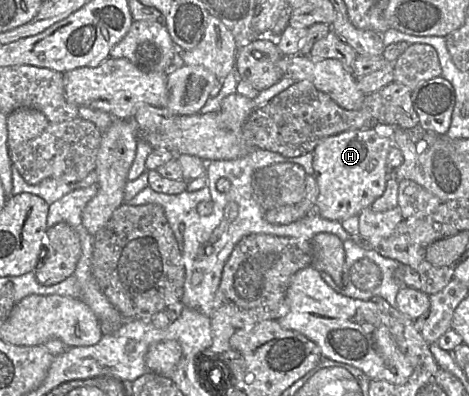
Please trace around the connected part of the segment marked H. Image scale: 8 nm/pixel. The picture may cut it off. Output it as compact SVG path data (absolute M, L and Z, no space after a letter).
M376 128L345 131L322 140L312 152L313 175L318 185L316 213L341 223L371 208L372 203L385 191L388 178L386 162L392 146L389 134Z

